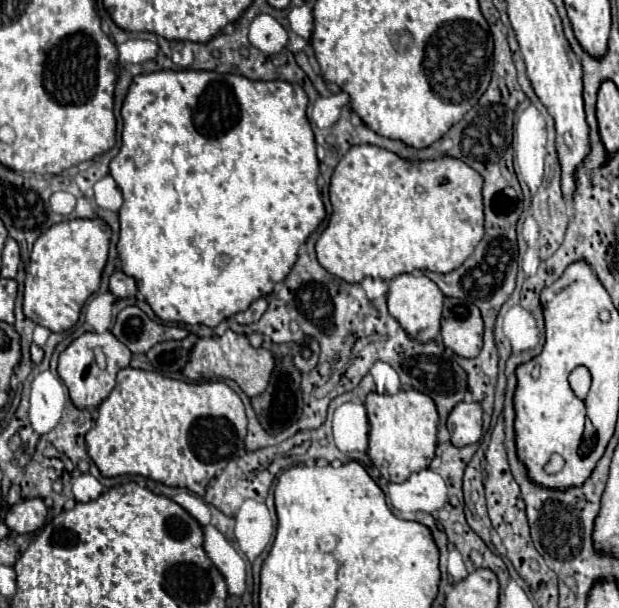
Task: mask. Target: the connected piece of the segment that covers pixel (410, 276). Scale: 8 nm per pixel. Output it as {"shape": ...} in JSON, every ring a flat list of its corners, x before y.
{"shape":[[402,273,390,281,388,311,394,319,398,319,398,323,408,331,408,335,418,339,420,343,426,343,426,341,432,341,438,337,442,301,444,301,444,293,438,289,438,285,434,281,430,281,422,273]]}

